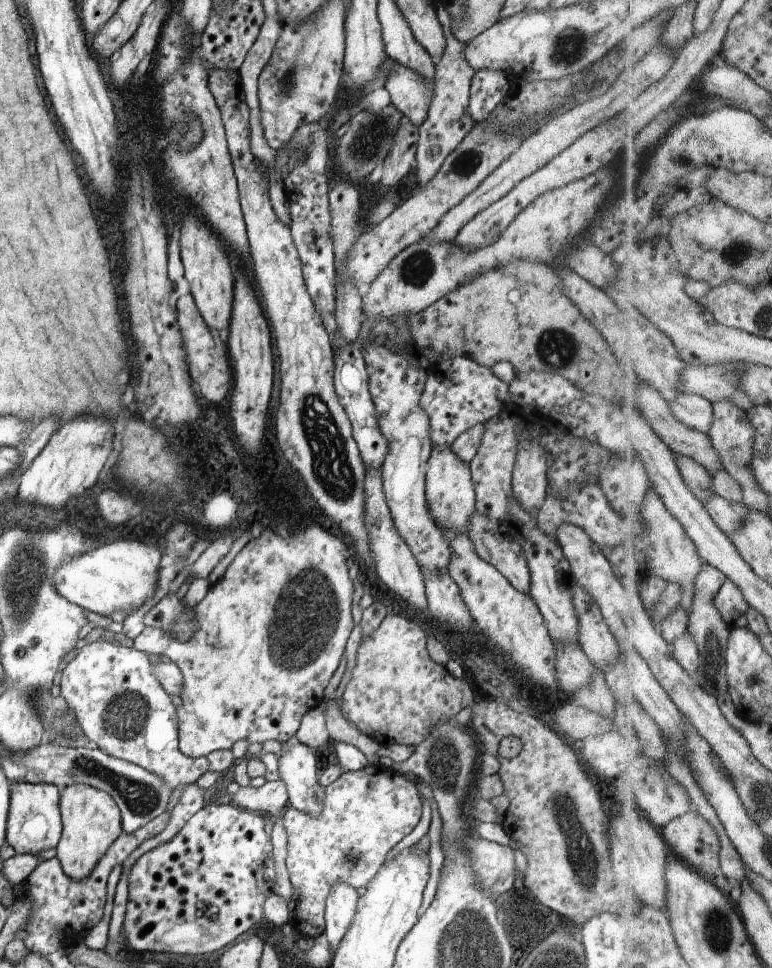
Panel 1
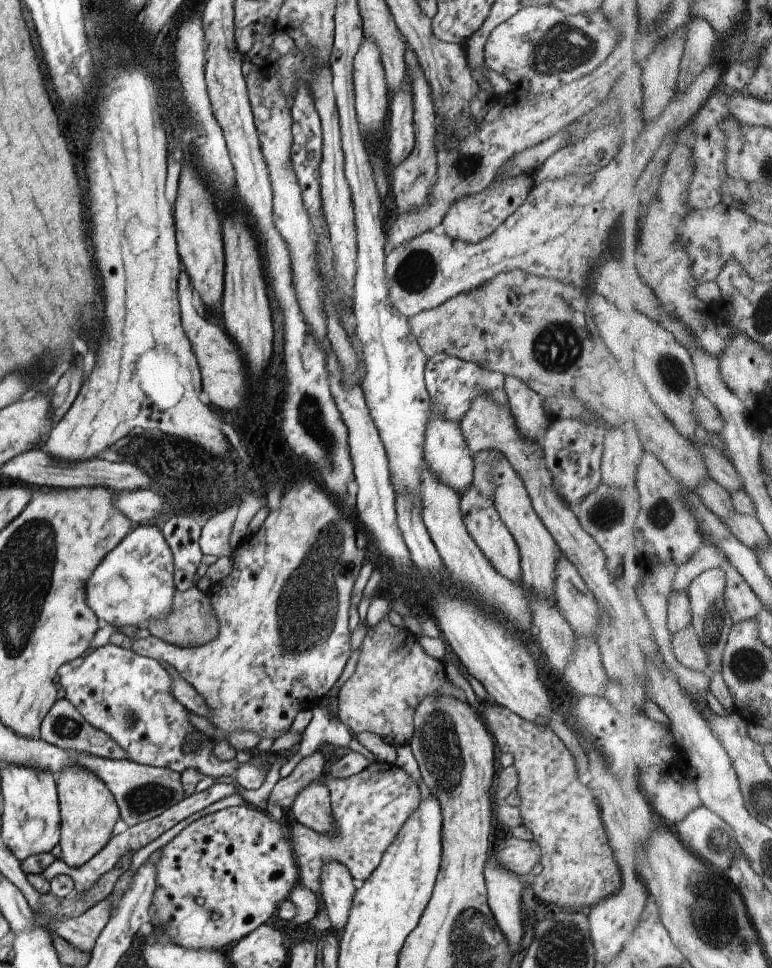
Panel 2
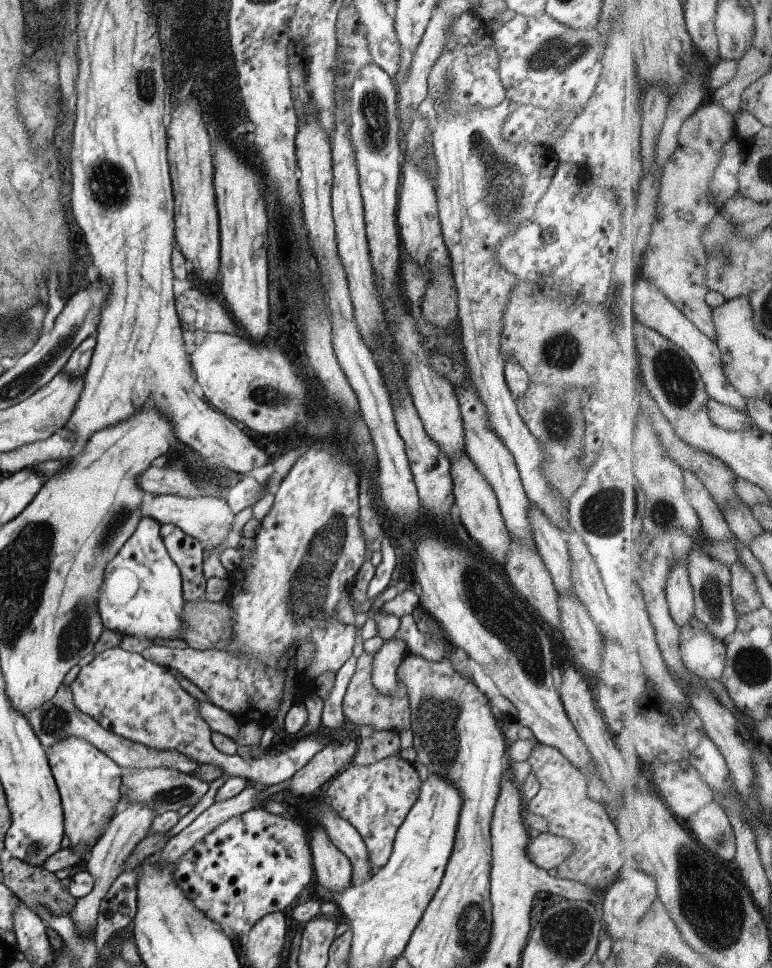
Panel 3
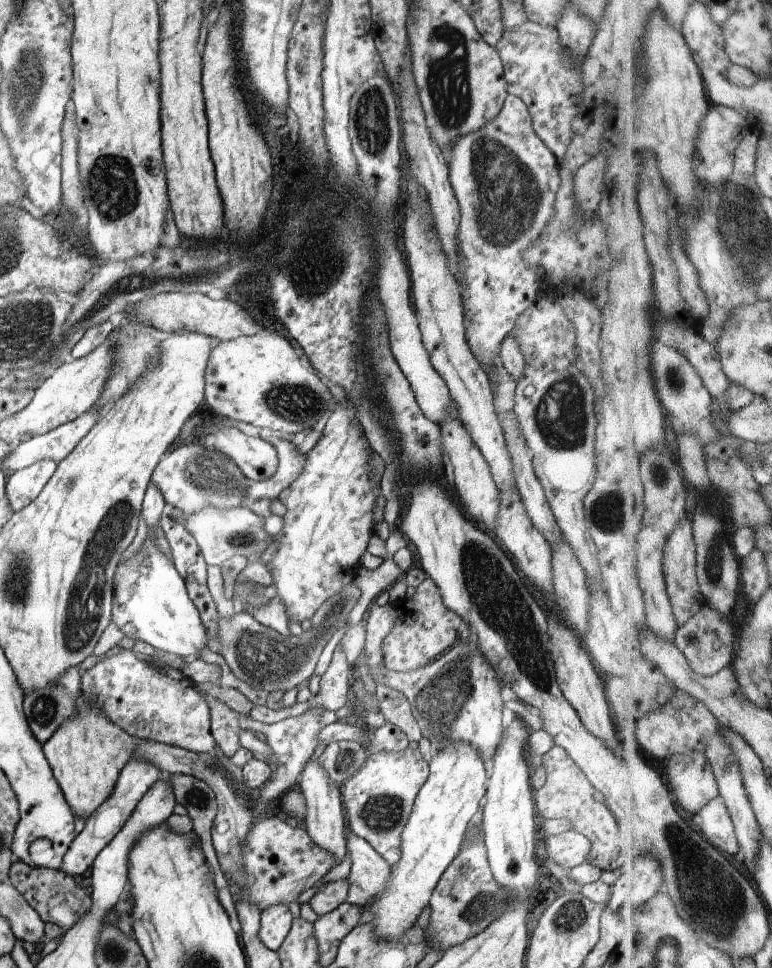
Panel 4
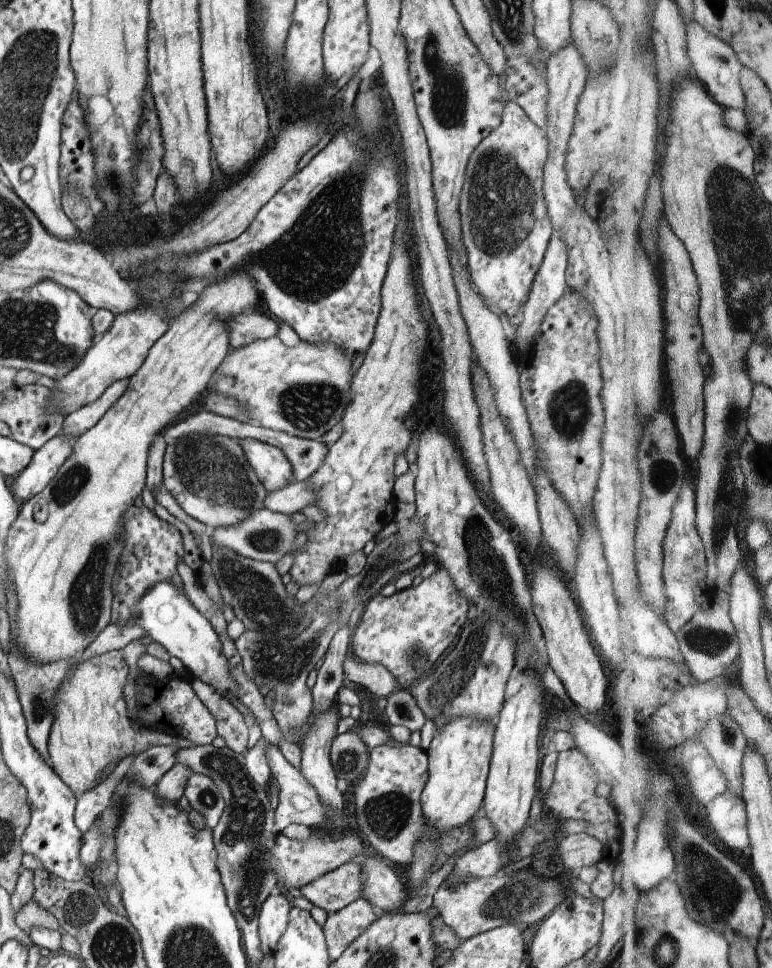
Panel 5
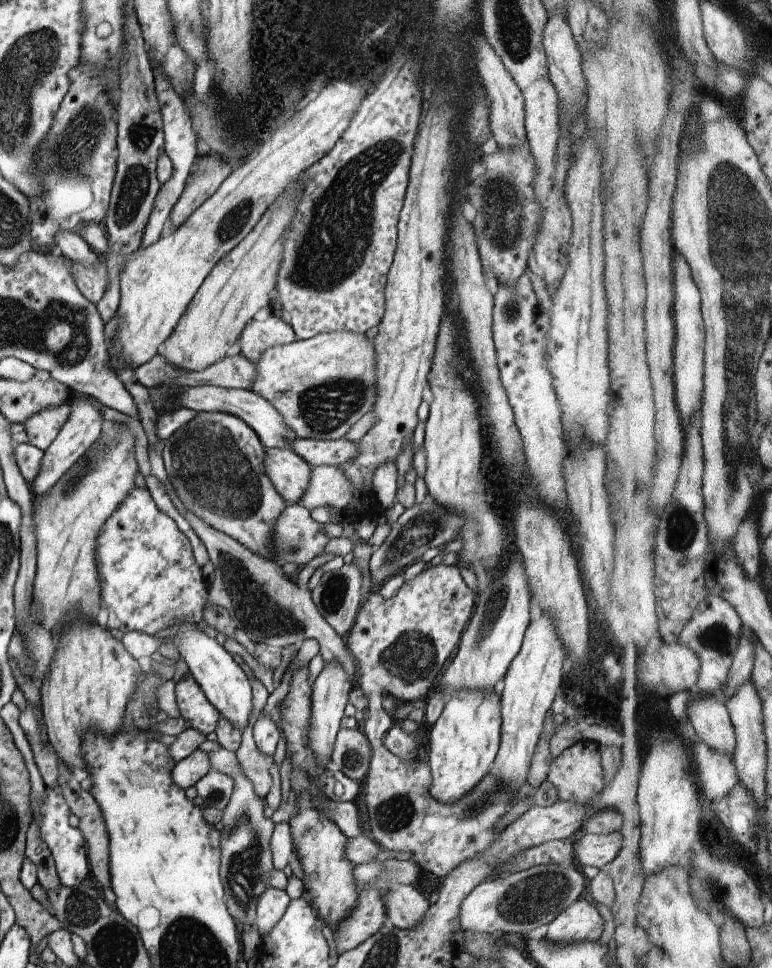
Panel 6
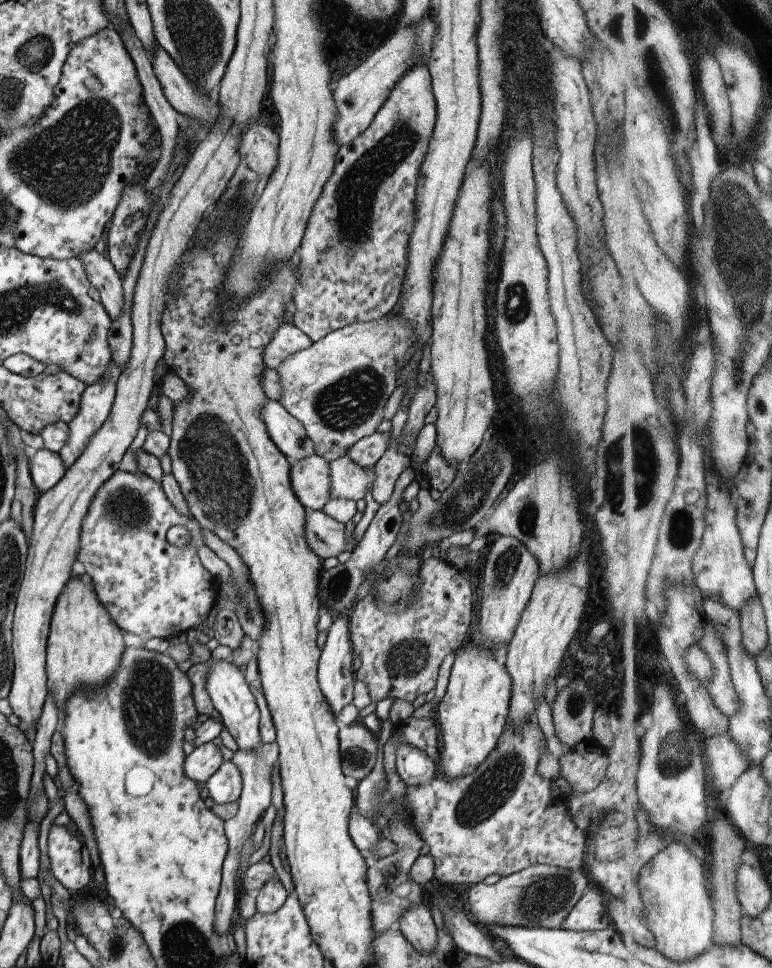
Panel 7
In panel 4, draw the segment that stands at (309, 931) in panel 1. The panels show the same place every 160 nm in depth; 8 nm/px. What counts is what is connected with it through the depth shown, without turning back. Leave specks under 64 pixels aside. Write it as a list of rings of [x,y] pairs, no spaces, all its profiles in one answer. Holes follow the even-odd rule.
[[[406,746],[400,752],[382,751],[378,754],[370,754],[362,768],[339,786],[342,802],[346,814],[348,814],[349,832],[369,842],[372,848],[379,852],[392,866],[395,866],[401,859],[401,834],[412,812],[415,798],[428,776],[429,764],[424,761],[422,754],[418,749],[412,750]]]

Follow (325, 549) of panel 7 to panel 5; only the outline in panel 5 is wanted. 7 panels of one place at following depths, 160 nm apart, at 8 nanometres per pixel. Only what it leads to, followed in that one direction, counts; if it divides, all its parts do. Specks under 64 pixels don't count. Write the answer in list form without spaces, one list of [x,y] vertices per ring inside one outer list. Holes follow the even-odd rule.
[[[264,508],[253,512],[246,520],[239,522],[236,526],[213,528],[211,540],[212,544],[216,543],[232,549],[242,556],[257,561],[276,563],[293,549],[294,540],[298,536],[296,525],[289,514]]]

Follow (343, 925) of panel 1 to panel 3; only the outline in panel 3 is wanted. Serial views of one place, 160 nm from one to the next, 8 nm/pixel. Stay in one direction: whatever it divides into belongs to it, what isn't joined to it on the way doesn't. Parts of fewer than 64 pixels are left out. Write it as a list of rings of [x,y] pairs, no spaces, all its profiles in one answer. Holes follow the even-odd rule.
[[[311,821],[309,824],[314,826],[309,830],[309,846],[317,886],[332,893],[344,892],[352,885],[352,866],[349,859],[334,846],[324,828]]]

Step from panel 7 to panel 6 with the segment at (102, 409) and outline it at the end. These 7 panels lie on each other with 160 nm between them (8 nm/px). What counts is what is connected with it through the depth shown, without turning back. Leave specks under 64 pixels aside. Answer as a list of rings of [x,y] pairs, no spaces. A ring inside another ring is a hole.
[[[86,395],[70,400],[71,411],[68,420],[62,426],[62,430],[58,433],[56,440],[51,442],[44,451],[41,471],[36,477],[35,482],[31,484],[34,495],[39,497],[50,491],[58,480],[62,478],[62,475],[66,474],[78,463],[95,444],[106,424],[102,419],[98,404],[99,402],[96,399]]]

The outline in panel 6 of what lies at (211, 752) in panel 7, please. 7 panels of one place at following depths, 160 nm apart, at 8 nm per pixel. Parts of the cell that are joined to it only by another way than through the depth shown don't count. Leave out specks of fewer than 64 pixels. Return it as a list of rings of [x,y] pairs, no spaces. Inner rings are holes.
[[[198,748],[186,758],[176,762],[171,777],[180,788],[186,790],[190,786],[195,786],[210,770],[209,754]]]

